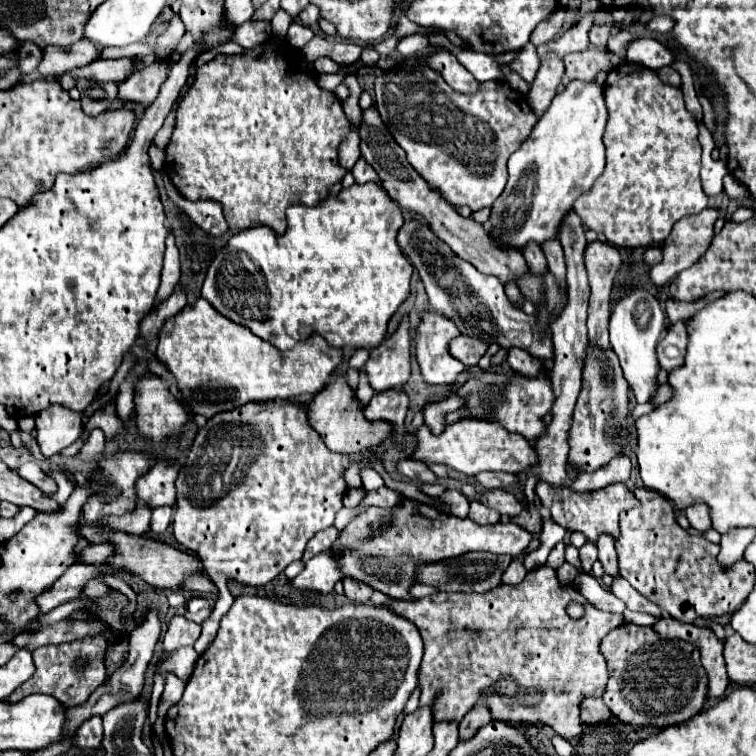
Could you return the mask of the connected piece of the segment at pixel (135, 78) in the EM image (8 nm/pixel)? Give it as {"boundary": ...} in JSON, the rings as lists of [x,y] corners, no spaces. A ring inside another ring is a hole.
{"boundary":[[[156,61],[138,73],[130,73],[120,83],[118,97],[122,101],[130,101],[130,103],[138,103],[142,107],[148,107],[156,99],[158,89],[164,83],[166,75],[168,75],[168,61]]]}

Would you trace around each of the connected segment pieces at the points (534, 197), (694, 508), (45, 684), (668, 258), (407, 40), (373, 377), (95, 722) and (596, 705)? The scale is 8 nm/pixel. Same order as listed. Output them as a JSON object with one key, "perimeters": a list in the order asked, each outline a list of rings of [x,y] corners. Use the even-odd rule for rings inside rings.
{"perimeters":[[[[570,81],[566,91],[554,97],[530,137],[508,159],[508,185],[494,201],[488,219],[488,223],[498,223],[488,231],[496,245],[522,251],[532,241],[542,245],[558,237],[560,225],[576,199],[588,193],[604,171],[602,133],[606,117],[604,89],[596,83]]],[[[696,503],[696,505],[690,505],[688,509],[684,509],[690,525],[698,531],[706,531],[710,529],[710,513],[708,513],[708,507],[704,503]]],[[[88,639],[88,643],[62,643],[62,645],[48,645],[48,647],[40,647],[32,651],[34,657],[34,665],[36,665],[36,673],[32,675],[32,679],[28,679],[24,685],[20,685],[10,697],[8,701],[20,701],[26,695],[32,693],[46,693],[56,697],[58,701],[62,701],[66,707],[74,707],[84,703],[90,693],[104,683],[106,679],[106,667],[104,667],[104,653],[106,653],[106,640]],[[76,659],[90,659],[88,667],[80,669],[76,667]]],[[[706,207],[700,215],[690,215],[684,217],[680,221],[676,221],[670,237],[664,241],[662,245],[662,261],[658,265],[654,265],[648,273],[648,279],[652,285],[662,287],[664,283],[668,283],[672,277],[676,277],[680,271],[688,269],[690,265],[694,265],[694,261],[698,261],[698,257],[708,249],[712,235],[714,235],[714,221],[718,219],[718,211],[714,207]]],[[[415,33],[402,38],[397,45],[396,50],[403,56],[408,57],[424,49],[429,45],[427,35]]],[[[406,315],[392,337],[370,351],[370,359],[364,365],[370,377],[370,385],[376,391],[398,389],[410,377],[410,317]]],[[[94,715],[90,719],[86,719],[76,731],[74,735],[70,735],[70,743],[80,747],[80,749],[96,749],[100,747],[103,739],[102,717]]],[[[584,697],[582,705],[580,705],[580,719],[584,723],[600,723],[610,719],[610,709],[604,705],[604,701],[600,697]]]]}

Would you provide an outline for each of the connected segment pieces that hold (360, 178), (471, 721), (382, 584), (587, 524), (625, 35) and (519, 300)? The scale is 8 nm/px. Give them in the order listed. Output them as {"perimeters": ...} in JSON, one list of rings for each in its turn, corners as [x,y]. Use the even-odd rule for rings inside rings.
{"perimeters":[[[[360,157],[360,159],[356,161],[356,165],[352,167],[352,175],[354,175],[356,183],[360,183],[360,185],[362,185],[362,183],[368,183],[368,181],[380,185],[380,177],[378,177],[376,171],[372,169],[372,165],[368,165],[368,163],[364,161],[364,157]]],[[[478,703],[476,709],[468,711],[468,713],[464,715],[464,719],[460,721],[460,727],[458,727],[458,731],[460,731],[460,741],[472,739],[472,735],[474,735],[476,731],[480,731],[482,725],[486,725],[488,721],[492,721],[488,707],[486,707],[484,703]]],[[[404,499],[394,507],[364,507],[338,535],[334,547],[344,547],[338,551],[338,563],[342,577],[352,577],[370,585],[372,589],[394,597],[412,599],[408,589],[416,583],[414,567],[416,561],[442,561],[458,557],[468,551],[492,551],[520,555],[532,541],[532,533],[518,527],[516,523],[494,523],[478,525],[472,519],[458,519],[442,513],[440,509]]],[[[616,483],[594,493],[576,493],[570,491],[568,487],[552,487],[552,489],[536,489],[536,495],[558,525],[570,531],[584,533],[590,543],[596,543],[600,535],[612,535],[614,539],[620,537],[618,529],[620,511],[640,505],[640,501],[634,497],[630,489],[616,489]]],[[[620,31],[620,33],[616,33],[616,35],[610,37],[610,41],[608,41],[608,49],[614,51],[614,53],[618,53],[620,57],[624,57],[624,45],[626,45],[628,41],[632,41],[632,39],[636,39],[632,33],[628,33],[628,31]]],[[[510,281],[504,285],[504,288],[505,288],[505,292],[508,295],[508,298],[510,299],[510,301],[512,301],[512,303],[518,306],[521,306],[525,300],[525,297],[520,292],[516,283],[513,281]]]]}

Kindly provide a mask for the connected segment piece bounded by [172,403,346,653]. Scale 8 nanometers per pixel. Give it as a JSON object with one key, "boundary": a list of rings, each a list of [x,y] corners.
{"boundary":[[[248,403],[244,407],[238,407],[238,409],[232,409],[232,411],[224,411],[212,419],[208,419],[208,423],[204,425],[204,429],[198,431],[194,443],[192,443],[192,449],[190,449],[190,455],[186,457],[186,463],[182,465],[180,473],[178,473],[178,511],[174,509],[174,519],[172,519],[172,527],[174,527],[174,537],[178,543],[182,543],[184,547],[192,549],[204,563],[204,571],[208,573],[208,577],[216,583],[218,587],[218,601],[210,613],[210,617],[206,621],[202,621],[202,635],[200,639],[196,641],[194,649],[198,653],[202,653],[216,637],[218,633],[218,625],[220,625],[220,619],[222,615],[232,607],[232,601],[234,597],[228,597],[228,587],[226,587],[226,581],[228,579],[234,579],[234,581],[240,581],[240,583],[248,583],[248,585],[264,585],[268,581],[272,581],[278,573],[282,573],[290,563],[298,561],[304,553],[304,547],[306,543],[322,529],[330,527],[332,521],[334,521],[334,515],[342,509],[342,497],[346,493],[346,481],[344,481],[344,465],[342,465],[342,455],[338,453],[332,453],[322,437],[308,425],[308,419],[306,419],[306,413],[302,409],[300,403],[286,403],[286,405],[256,405],[256,403]]]}

